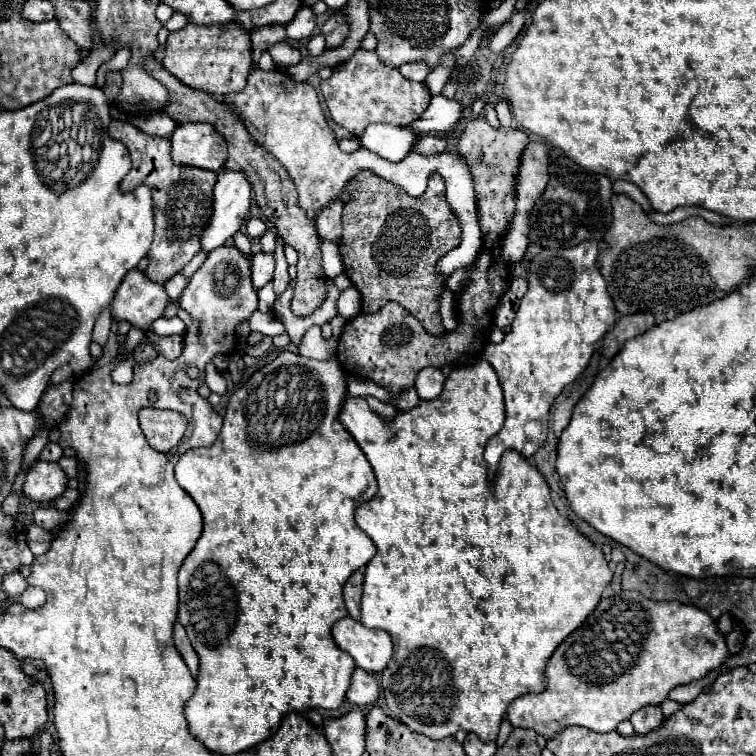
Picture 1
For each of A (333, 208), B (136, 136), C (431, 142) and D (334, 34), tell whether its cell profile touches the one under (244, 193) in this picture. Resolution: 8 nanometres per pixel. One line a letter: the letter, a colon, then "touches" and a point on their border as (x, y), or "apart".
A: apart
B: touches (211, 211)
C: apart
D: apart

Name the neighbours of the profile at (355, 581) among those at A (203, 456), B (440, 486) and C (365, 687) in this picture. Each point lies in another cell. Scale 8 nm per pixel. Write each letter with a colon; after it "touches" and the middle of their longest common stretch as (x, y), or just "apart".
A: touches (342, 589)
B: touches (361, 594)
C: apart

